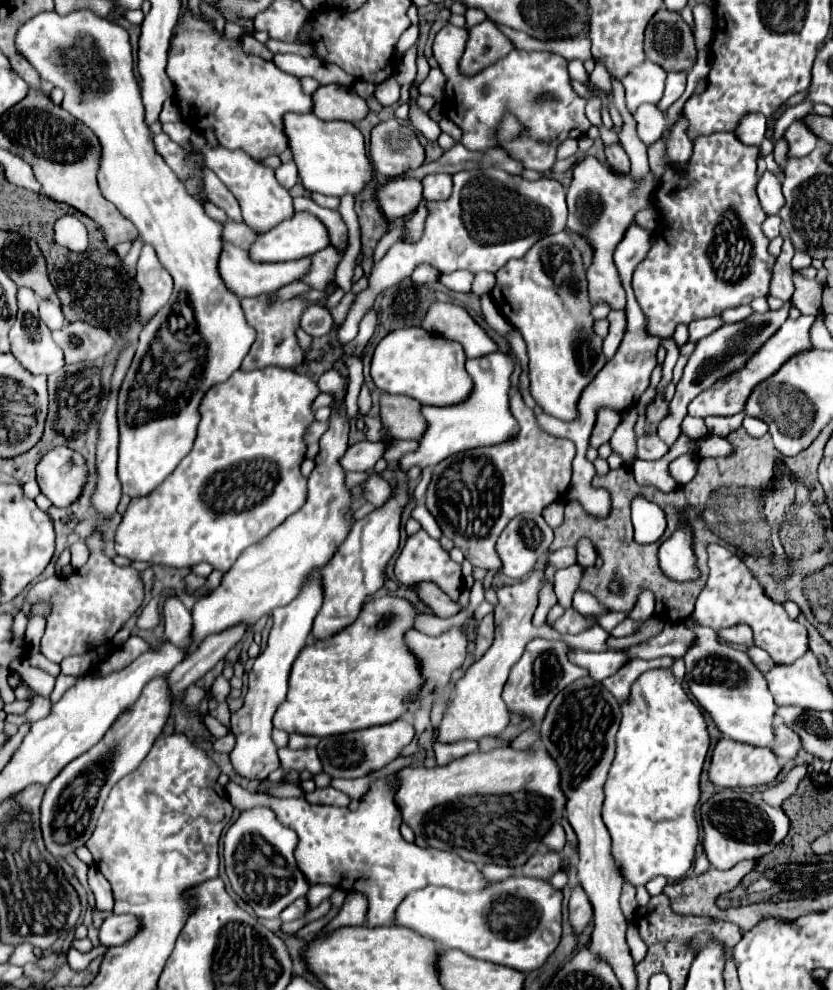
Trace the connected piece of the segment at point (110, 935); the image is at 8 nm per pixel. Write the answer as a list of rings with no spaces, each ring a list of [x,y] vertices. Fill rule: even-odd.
[[[112,914],[110,918],[106,918],[102,922],[100,932],[98,932],[98,940],[102,946],[124,944],[128,938],[132,938],[138,932],[138,928],[140,928],[138,924],[140,922],[130,914],[122,914],[122,916]]]

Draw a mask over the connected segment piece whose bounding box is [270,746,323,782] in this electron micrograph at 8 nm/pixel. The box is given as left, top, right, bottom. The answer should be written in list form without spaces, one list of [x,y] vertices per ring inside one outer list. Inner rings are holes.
[[[280,748],[278,750],[278,756],[280,756],[280,768],[276,772],[270,774],[270,780],[272,782],[280,782],[288,772],[296,770],[296,772],[302,772],[302,770],[308,770],[312,774],[318,774],[322,772],[322,764],[318,760],[318,754],[314,748],[306,748],[306,750],[292,750],[292,748]]]

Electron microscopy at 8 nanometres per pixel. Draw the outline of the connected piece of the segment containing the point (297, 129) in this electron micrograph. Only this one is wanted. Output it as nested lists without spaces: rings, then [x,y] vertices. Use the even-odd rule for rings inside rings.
[[[290,112],[284,118],[284,132],[306,190],[340,198],[344,194],[358,194],[370,182],[372,166],[366,156],[364,136],[352,122],[326,122],[314,114]]]

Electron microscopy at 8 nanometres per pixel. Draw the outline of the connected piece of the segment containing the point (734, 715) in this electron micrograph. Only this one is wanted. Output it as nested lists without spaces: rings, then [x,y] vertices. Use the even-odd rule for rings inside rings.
[[[690,618],[686,620],[686,626],[696,634],[694,644],[684,654],[684,662],[688,688],[698,704],[710,714],[724,736],[752,746],[772,746],[772,718],[776,704],[762,672],[750,662],[746,652],[720,644],[712,628],[698,628]]]

